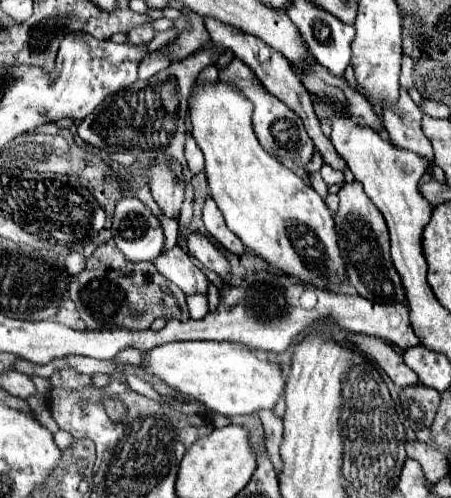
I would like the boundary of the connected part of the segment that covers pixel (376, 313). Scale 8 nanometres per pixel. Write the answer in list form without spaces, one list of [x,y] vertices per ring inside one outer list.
[[[335,295],[335,317],[337,313],[343,311],[343,329],[351,333],[363,333],[363,335],[373,335],[381,337],[385,341],[391,341],[399,349],[409,349],[419,343],[419,337],[413,333],[413,327],[409,323],[409,309],[405,303],[391,303],[391,305],[381,305],[373,301],[365,301],[365,297],[359,295]]]

